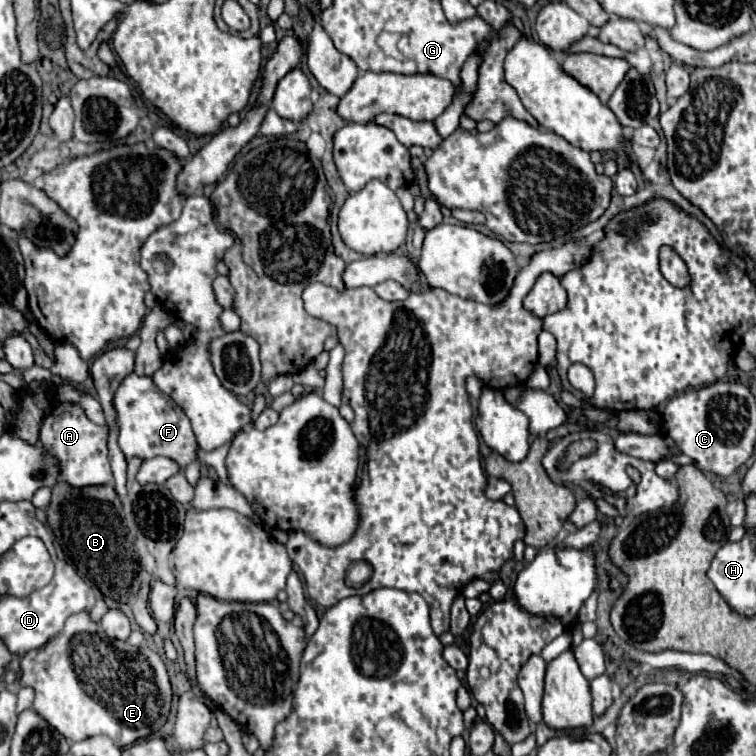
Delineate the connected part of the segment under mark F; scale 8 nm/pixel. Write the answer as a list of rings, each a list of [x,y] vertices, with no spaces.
[[[130,374],[122,380],[120,388],[116,390],[114,396],[114,406],[118,412],[118,426],[120,426],[120,436],[118,444],[126,458],[130,460],[132,456],[138,456],[142,460],[154,458],[154,456],[166,456],[182,466],[186,466],[198,458],[198,442],[194,438],[194,432],[190,428],[190,420],[184,414],[182,408],[178,408],[168,396],[164,396],[148,376],[138,376]]]

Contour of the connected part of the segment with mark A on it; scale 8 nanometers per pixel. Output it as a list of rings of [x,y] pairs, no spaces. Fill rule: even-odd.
[[[60,404],[50,410],[42,422],[40,440],[54,458],[58,458],[60,480],[68,482],[74,488],[84,486],[100,486],[113,480],[110,461],[108,458],[108,428],[98,426],[82,412],[80,406],[74,404]]]

